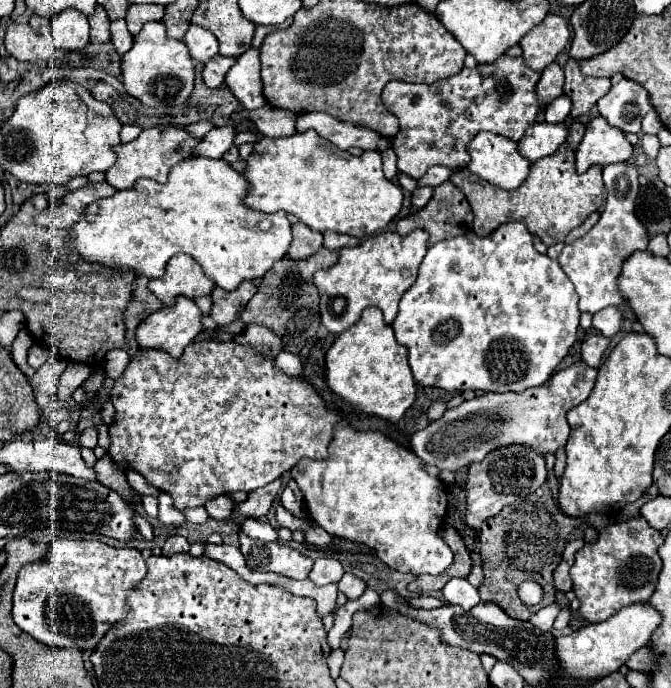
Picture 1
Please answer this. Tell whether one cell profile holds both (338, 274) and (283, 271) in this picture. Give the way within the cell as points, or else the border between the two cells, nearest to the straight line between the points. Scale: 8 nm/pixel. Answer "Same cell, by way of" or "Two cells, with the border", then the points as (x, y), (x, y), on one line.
Two cells, with the border (322, 329), (319, 307), (320, 299), (317, 288), (313, 283), (314, 274), (317, 271), (333, 267), (339, 258), (339, 250)

